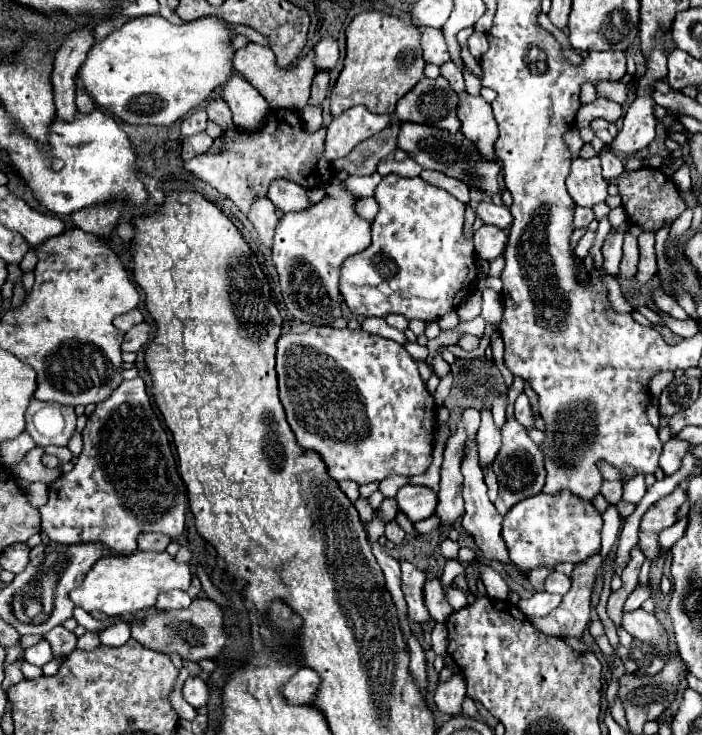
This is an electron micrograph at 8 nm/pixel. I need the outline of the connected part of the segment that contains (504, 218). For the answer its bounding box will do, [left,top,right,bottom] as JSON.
[476,202,512,228]

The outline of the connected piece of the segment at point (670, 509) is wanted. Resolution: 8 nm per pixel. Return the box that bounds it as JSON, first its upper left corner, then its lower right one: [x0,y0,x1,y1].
[640,486,686,560]

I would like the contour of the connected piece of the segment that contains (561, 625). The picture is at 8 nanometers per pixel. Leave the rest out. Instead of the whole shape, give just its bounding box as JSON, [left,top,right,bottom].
[530,556,602,638]

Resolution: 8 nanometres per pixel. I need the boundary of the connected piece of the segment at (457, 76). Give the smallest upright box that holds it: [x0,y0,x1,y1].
[440,62,464,92]

